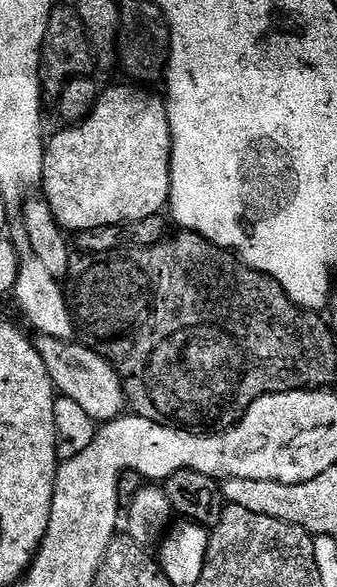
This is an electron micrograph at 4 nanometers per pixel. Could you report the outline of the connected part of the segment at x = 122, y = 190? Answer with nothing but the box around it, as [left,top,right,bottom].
[39,85,171,233]

